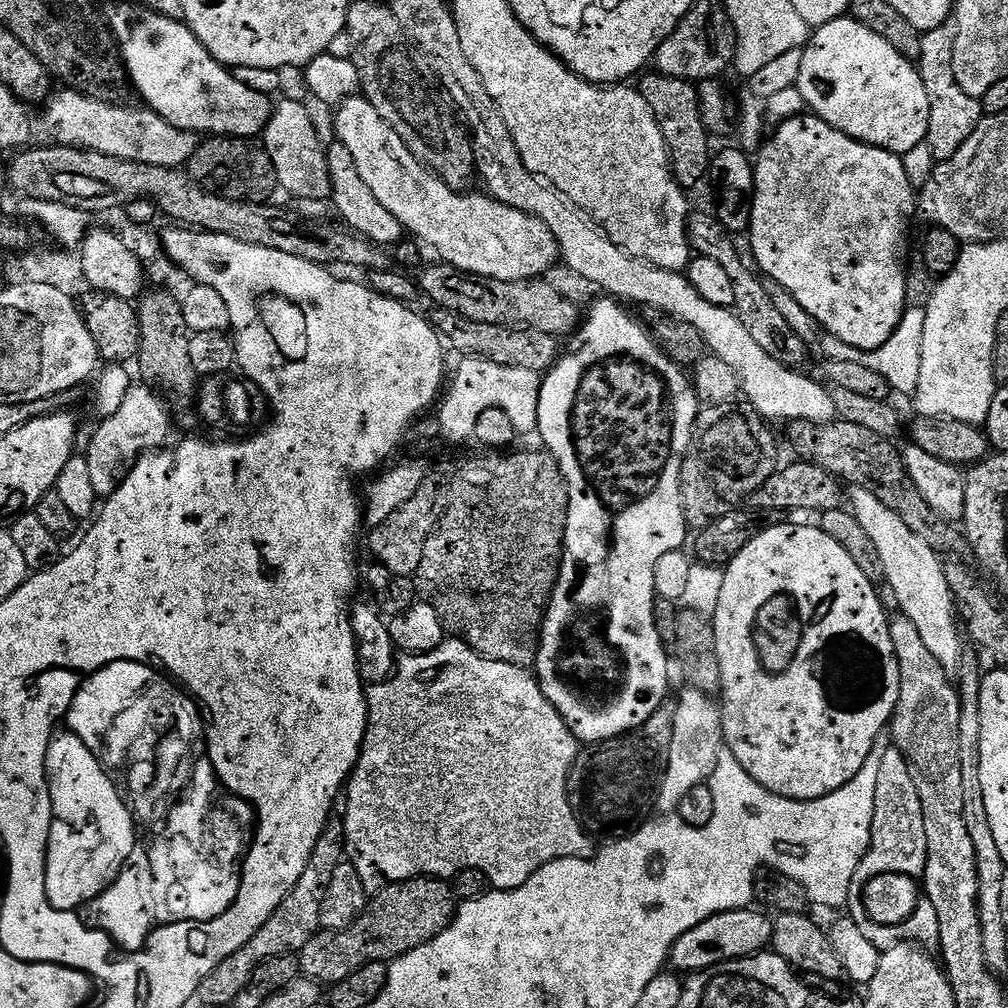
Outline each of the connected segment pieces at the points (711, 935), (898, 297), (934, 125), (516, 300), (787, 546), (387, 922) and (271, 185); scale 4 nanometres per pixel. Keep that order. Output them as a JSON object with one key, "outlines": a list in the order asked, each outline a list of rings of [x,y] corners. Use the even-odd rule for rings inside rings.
{"outlines":[[[[749,906],[730,910],[722,914],[714,914],[706,918],[706,922],[698,922],[698,926],[692,927],[675,943],[669,956],[675,971],[684,971],[684,974],[694,972],[705,972],[706,969],[714,967],[716,964],[723,964],[726,960],[741,960],[743,956],[754,956],[757,952],[765,951],[772,943],[773,917],[767,911],[759,910],[755,912],[755,907]]],[[[811,114],[782,121],[776,130],[763,141],[754,160],[756,192],[746,239],[752,243],[755,267],[771,283],[794,294],[827,335],[854,346],[861,354],[881,348],[904,320],[910,304],[908,215],[917,211],[918,196],[914,188],[912,192],[905,161],[894,152],[850,138]]],[[[949,22],[922,35],[922,54],[918,61],[920,77],[926,86],[926,98],[930,98],[930,122],[926,148],[932,151],[933,161],[939,162],[954,158],[958,150],[962,150],[962,142],[974,134],[982,115],[982,104],[977,97],[968,96],[962,86],[958,86],[958,78],[954,78],[954,42],[956,41],[956,25]]],[[[435,262],[423,269],[418,276],[419,291],[424,296],[428,295],[433,300],[437,309],[455,312],[458,315],[473,319],[474,322],[486,322],[504,325],[508,328],[529,328],[534,331],[542,331],[543,334],[557,338],[571,337],[579,329],[582,323],[582,308],[572,301],[558,294],[554,287],[547,284],[544,278],[534,280],[515,280],[514,282],[502,282],[491,280],[485,276],[472,276],[454,267],[453,264]]],[[[776,524],[773,528],[765,527],[740,551],[733,560],[729,560],[723,569],[725,581],[724,612],[728,612],[728,632],[722,632],[718,621],[711,619],[715,636],[720,672],[720,716],[723,724],[725,745],[731,753],[742,762],[742,766],[751,777],[766,790],[778,794],[787,800],[817,800],[826,794],[834,794],[866,762],[876,740],[885,735],[892,715],[898,706],[900,693],[900,671],[898,658],[894,650],[894,638],[890,616],[884,613],[884,604],[880,601],[877,585],[867,580],[866,575],[858,568],[854,559],[843,549],[843,546],[830,538],[819,526],[811,528],[808,524]],[[728,596],[744,596],[748,604],[728,606]]],[[[415,876],[397,884],[387,884],[369,899],[363,914],[341,932],[321,930],[299,952],[300,970],[310,980],[324,986],[350,978],[354,970],[367,964],[382,964],[405,956],[410,950],[430,942],[446,930],[456,914],[458,899],[447,879]]],[[[242,136],[201,139],[188,159],[186,171],[188,177],[207,192],[216,192],[231,200],[248,200],[252,204],[269,203],[280,188],[276,167],[263,143]]]]}

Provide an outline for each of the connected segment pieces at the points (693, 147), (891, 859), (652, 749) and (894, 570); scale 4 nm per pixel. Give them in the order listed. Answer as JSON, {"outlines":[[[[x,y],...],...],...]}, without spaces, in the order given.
{"outlines":[[[[655,70],[641,75],[639,80],[638,90],[642,94],[642,98],[646,98],[650,110],[662,130],[664,141],[668,143],[672,173],[676,176],[676,181],[681,188],[691,190],[695,184],[702,183],[704,175],[709,175],[710,172],[710,152],[708,156],[710,133],[703,122],[697,85],[673,76],[664,76]]],[[[894,746],[882,754],[882,767],[878,769],[878,790],[874,794],[874,822],[872,823],[872,847],[862,858],[860,871],[852,879],[853,889],[860,891],[865,880],[883,872],[901,872],[913,878],[923,877],[928,861],[926,822],[922,818],[922,798],[918,798],[918,786],[910,774],[906,758]]],[[[665,702],[637,731],[585,747],[576,757],[568,776],[568,797],[572,813],[589,833],[617,832],[615,835],[623,838],[653,815],[660,783],[668,769],[675,713],[675,707]]],[[[852,488],[850,492],[850,511],[856,516],[862,528],[874,540],[879,557],[885,566],[885,581],[892,587],[896,600],[900,603],[900,610],[908,617],[918,630],[922,642],[930,654],[938,658],[938,662],[949,674],[955,673],[965,659],[964,648],[960,645],[960,628],[956,625],[958,609],[952,598],[952,591],[946,582],[944,565],[935,548],[929,546],[890,506],[878,502],[870,490]]]]}

